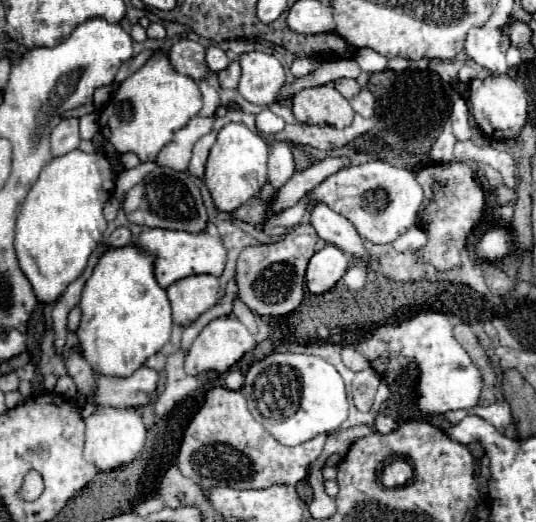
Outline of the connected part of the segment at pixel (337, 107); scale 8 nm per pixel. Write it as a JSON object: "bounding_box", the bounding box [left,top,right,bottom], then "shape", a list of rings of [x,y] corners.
{"bounding_box":[293,84,353,128],"shape":[[[331,84],[305,88],[293,96],[293,114],[305,124],[329,124],[345,128],[353,120],[353,108]]]}

